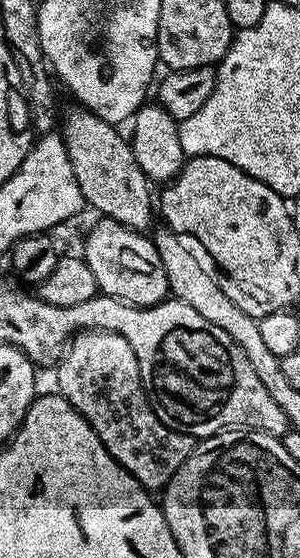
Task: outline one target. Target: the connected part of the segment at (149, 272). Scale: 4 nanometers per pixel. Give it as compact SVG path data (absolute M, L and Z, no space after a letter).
M99 217L96 222L84 242L84 259L88 262L88 270L92 270L96 278L99 293L138 308L151 308L153 304L167 299L170 291L168 278L153 239L124 227L114 219Z

